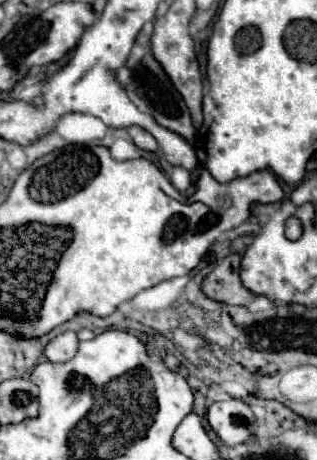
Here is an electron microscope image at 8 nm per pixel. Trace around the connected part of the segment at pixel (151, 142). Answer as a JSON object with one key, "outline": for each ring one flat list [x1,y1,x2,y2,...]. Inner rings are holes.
{"outline":[[129,126,127,132,129,132,131,140,133,140,139,148,149,150,149,152,155,152,155,150,157,150,157,140,155,140,147,130,143,130,143,128,139,128,139,126]]}

